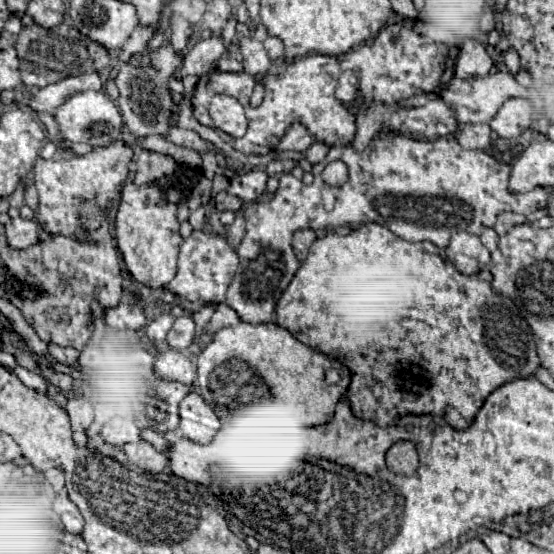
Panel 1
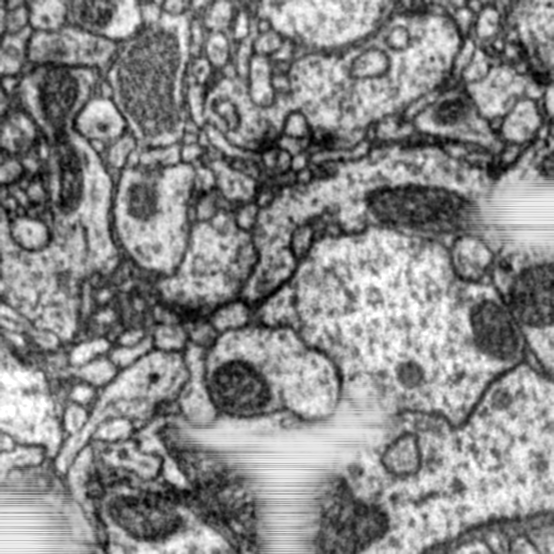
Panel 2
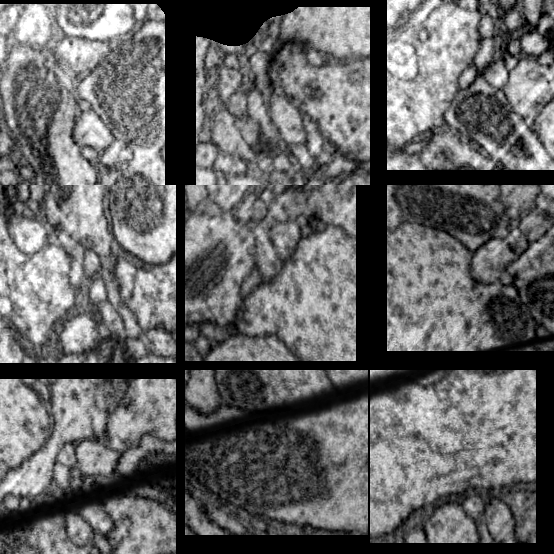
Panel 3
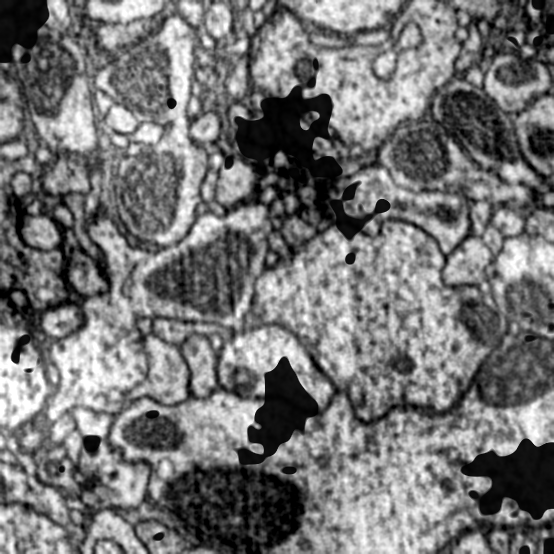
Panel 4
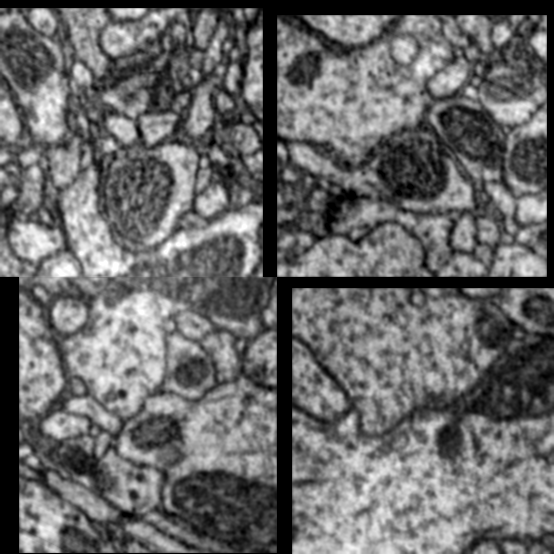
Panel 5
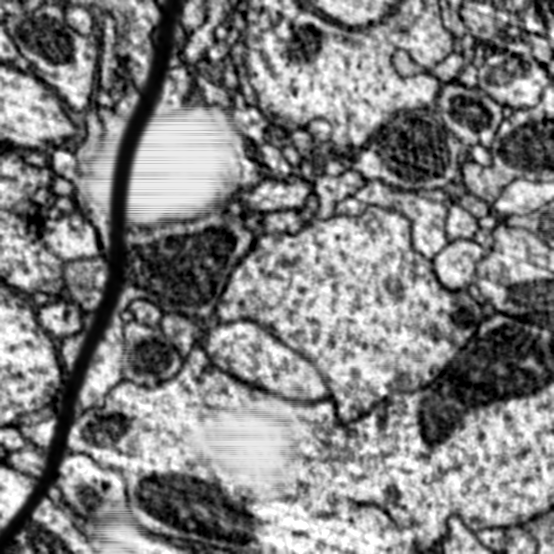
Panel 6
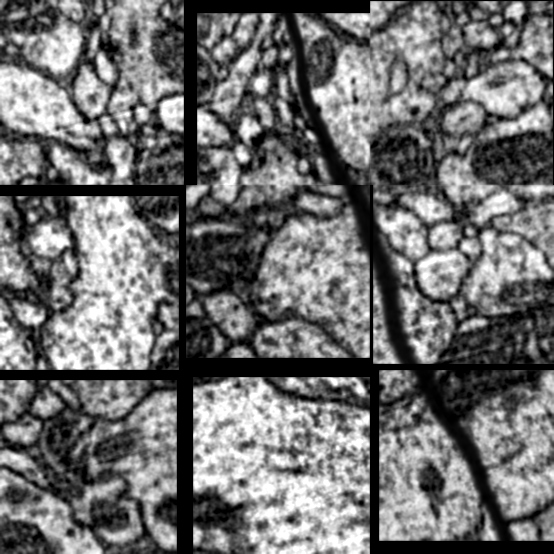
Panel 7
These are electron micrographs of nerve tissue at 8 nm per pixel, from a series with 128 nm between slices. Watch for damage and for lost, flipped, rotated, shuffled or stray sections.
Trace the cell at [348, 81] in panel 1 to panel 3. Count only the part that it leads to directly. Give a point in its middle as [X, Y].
[400, 58]

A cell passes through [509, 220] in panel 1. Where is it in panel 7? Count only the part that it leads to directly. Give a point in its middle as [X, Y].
[432, 211]

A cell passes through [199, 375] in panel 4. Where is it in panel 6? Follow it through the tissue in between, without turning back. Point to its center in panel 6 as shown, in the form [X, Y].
[184, 332]

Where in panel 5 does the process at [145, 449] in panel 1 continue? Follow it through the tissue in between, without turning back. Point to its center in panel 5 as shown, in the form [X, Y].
[137, 491]

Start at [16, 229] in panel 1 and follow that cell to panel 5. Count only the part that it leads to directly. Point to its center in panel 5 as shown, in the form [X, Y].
[32, 242]

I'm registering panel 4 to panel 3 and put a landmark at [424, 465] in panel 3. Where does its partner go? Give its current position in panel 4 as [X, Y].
[448, 499]

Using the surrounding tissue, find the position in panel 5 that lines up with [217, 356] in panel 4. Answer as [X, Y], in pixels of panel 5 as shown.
[235, 354]

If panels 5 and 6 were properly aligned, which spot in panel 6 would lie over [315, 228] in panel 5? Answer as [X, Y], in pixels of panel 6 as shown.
[312, 210]

